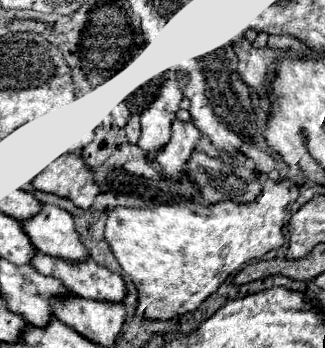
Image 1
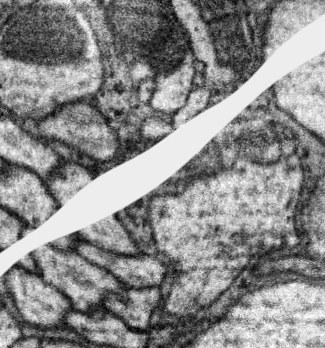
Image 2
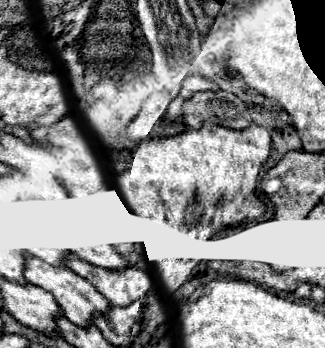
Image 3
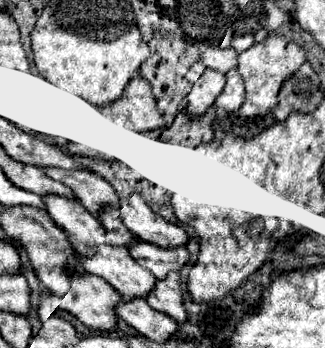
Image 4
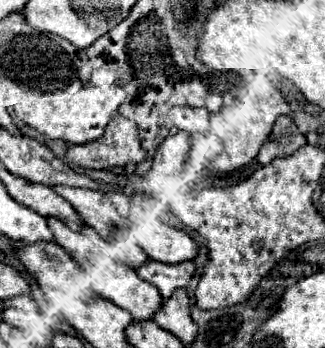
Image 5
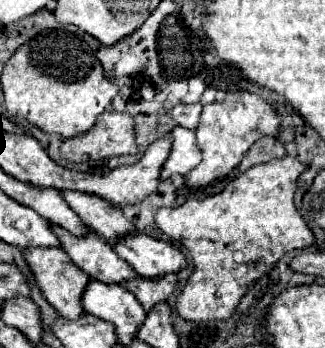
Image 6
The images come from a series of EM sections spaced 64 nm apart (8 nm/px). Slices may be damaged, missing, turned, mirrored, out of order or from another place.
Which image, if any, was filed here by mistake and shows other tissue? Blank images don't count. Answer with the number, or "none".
none

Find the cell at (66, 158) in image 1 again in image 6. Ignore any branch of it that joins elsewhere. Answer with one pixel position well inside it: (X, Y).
(113, 136)

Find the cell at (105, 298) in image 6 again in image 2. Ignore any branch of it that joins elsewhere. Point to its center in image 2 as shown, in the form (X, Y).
(84, 284)

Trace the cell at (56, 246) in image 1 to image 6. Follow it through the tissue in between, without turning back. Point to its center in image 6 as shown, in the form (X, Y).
(151, 258)

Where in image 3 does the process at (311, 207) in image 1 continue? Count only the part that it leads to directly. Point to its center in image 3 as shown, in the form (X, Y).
(304, 182)

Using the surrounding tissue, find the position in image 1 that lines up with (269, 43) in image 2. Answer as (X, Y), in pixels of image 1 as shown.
(267, 102)

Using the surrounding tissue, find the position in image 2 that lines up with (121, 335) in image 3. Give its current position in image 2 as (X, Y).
(148, 324)

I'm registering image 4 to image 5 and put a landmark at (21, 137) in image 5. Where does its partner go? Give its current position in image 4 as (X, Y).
(24, 132)

